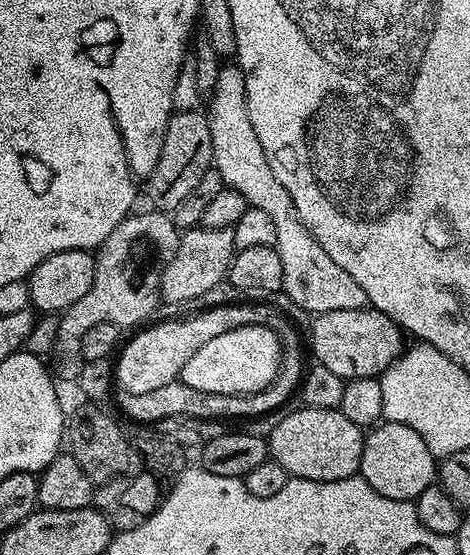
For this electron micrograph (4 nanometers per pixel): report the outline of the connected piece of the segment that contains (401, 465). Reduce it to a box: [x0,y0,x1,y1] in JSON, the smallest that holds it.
[359,422,438,501]

